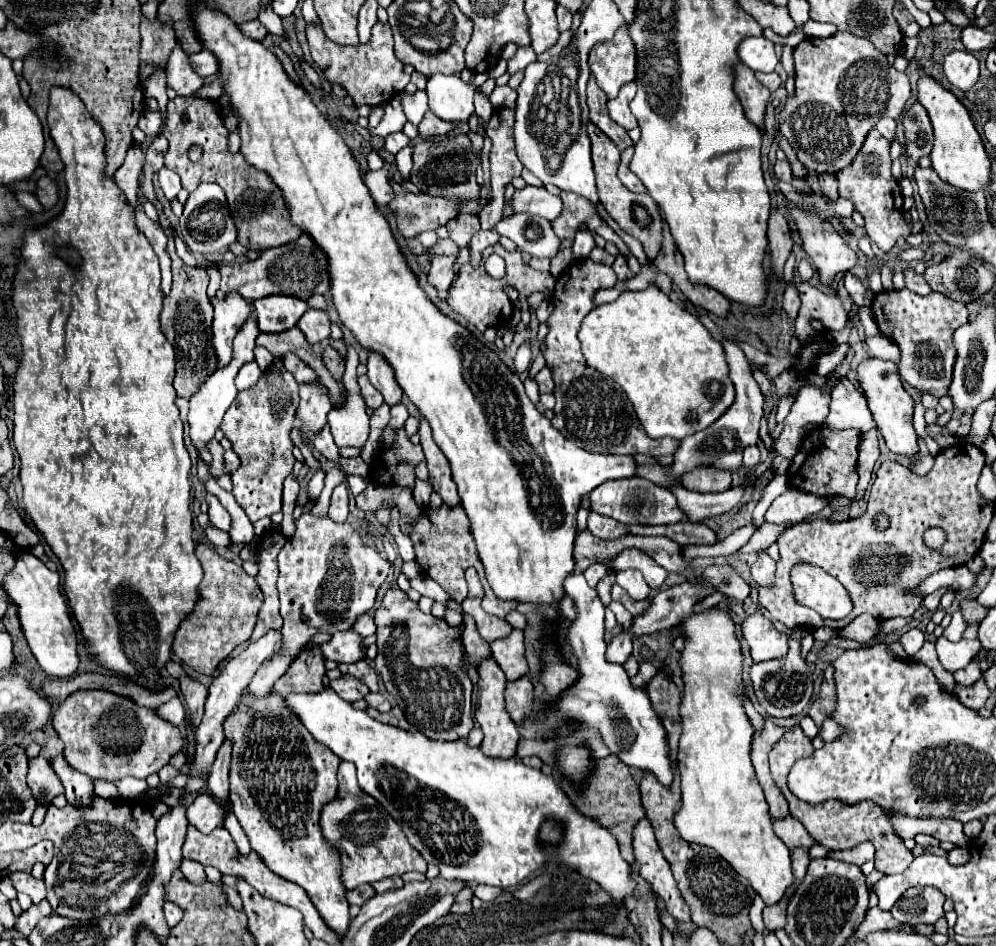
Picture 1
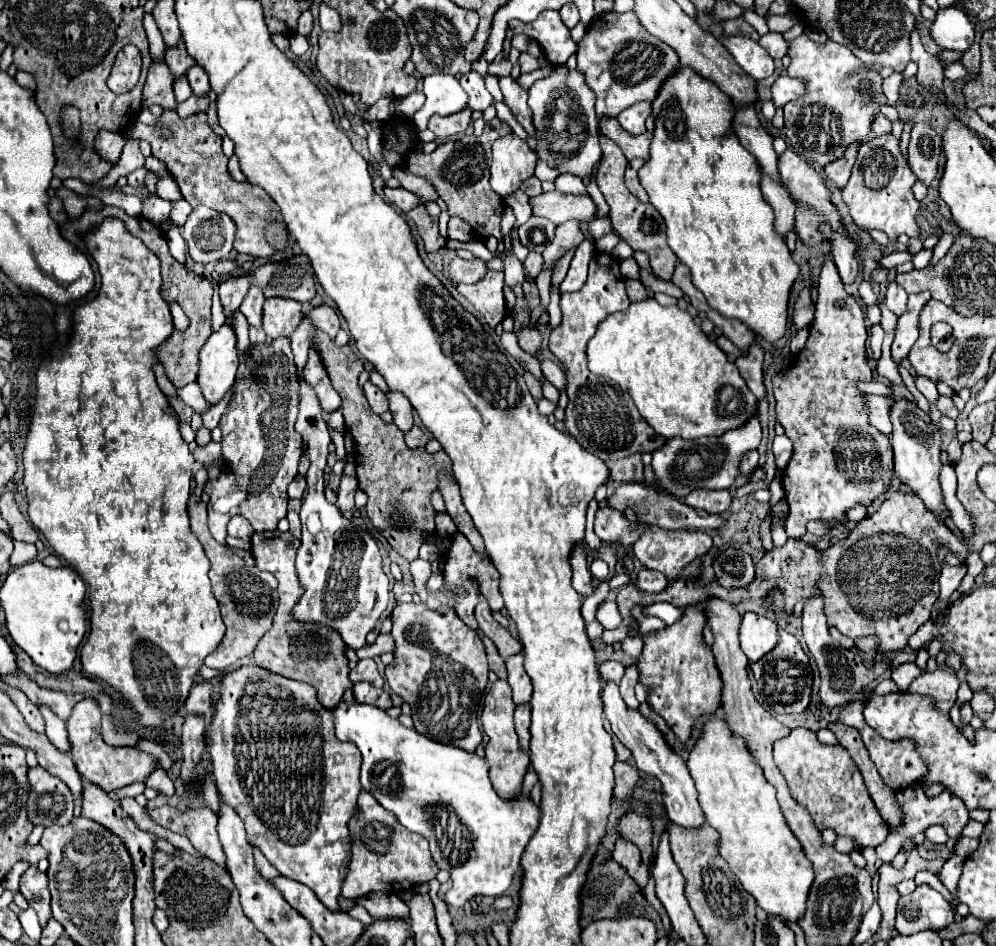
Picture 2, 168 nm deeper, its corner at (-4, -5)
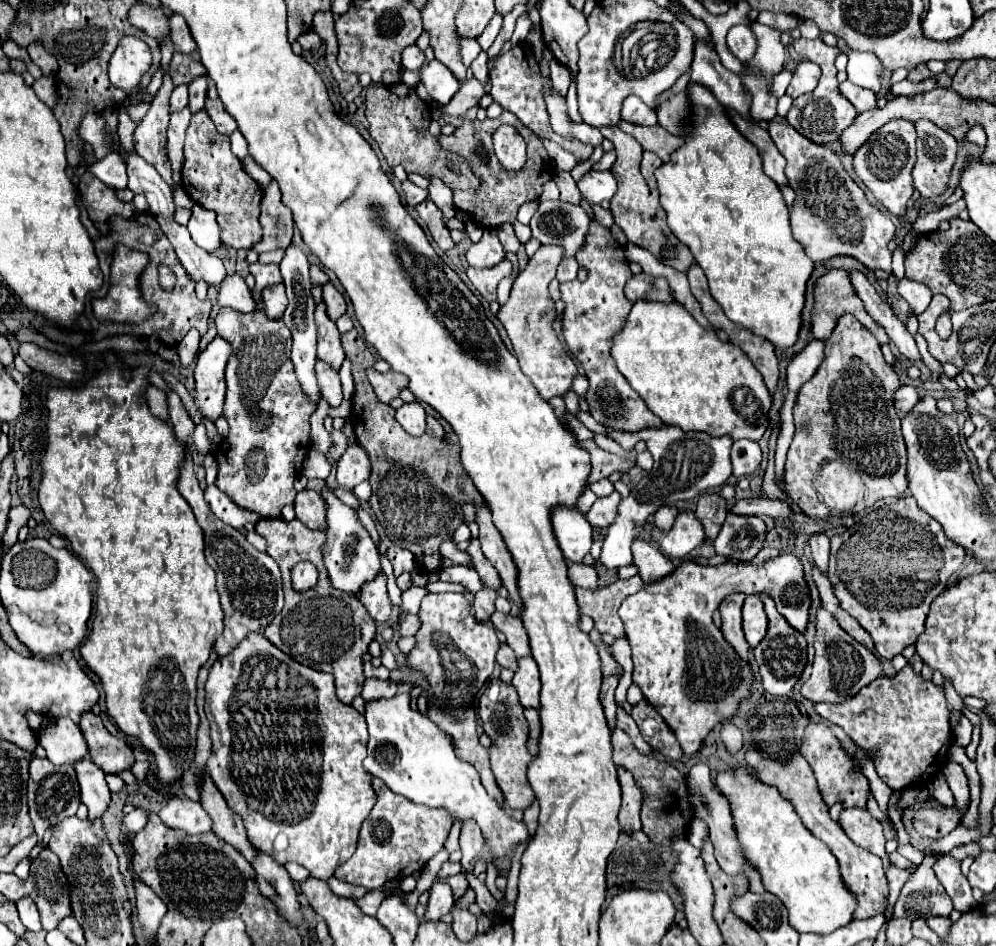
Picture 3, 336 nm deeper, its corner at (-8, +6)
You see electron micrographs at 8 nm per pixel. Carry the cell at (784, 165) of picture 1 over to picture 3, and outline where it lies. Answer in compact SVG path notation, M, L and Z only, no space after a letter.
M770 121L768 133L786 159L788 185L796 191L790 223L794 239L804 245L806 255L814 263L846 255L858 259L870 271L890 271L892 253L888 251L888 241L894 237L896 227L888 215L868 203L864 191L846 173L838 153L806 139L786 121Z

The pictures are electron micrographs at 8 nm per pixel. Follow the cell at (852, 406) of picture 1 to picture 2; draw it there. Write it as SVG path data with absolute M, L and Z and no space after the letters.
M866 396L864 404L868 408L870 424L888 436L892 432L892 424L890 424L890 418L888 418L888 410L890 410L892 398L886 398L886 396Z

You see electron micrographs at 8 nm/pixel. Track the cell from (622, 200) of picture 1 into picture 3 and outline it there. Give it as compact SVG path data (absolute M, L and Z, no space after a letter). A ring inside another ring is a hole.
M618 125L604 127L604 129L600 129L600 133L614 143L614 151L618 157L612 167L612 173L618 181L618 191L610 201L610 211L614 213L614 221L624 229L630 243L650 251L660 263L674 267L676 271L688 271L690 265L694 263L694 257L692 257L690 249L668 229L666 213L658 201L658 191L652 191L640 173L642 145L632 135L620 131ZM662 247L664 247L664 253L662 253Z

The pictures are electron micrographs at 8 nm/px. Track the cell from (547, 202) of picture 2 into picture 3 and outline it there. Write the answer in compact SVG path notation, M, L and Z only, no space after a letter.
M590 169L580 181L578 189L582 193L582 199L586 199L590 205L600 205L604 199L612 199L616 193L616 179L612 171L594 171Z

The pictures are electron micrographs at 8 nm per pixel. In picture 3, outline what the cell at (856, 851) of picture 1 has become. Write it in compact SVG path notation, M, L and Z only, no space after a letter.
M964 717L958 727L954 727L954 743L966 747L972 741L972 723Z

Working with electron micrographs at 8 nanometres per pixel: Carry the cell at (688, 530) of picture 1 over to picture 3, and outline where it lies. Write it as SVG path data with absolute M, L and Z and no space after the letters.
M612 493L608 497L600 497L592 509L584 515L586 521L592 525L592 527L608 527L612 525L614 517L616 517L616 507L618 507L618 501L620 501L620 493Z

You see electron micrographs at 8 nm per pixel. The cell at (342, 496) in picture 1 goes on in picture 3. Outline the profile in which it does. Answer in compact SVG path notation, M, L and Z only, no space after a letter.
M356 441L352 445L348 445L346 453L340 457L340 461L336 465L338 465L336 479L348 491L352 491L358 483L366 481L370 475L370 459L364 453L364 449L360 447L360 443L356 443Z

